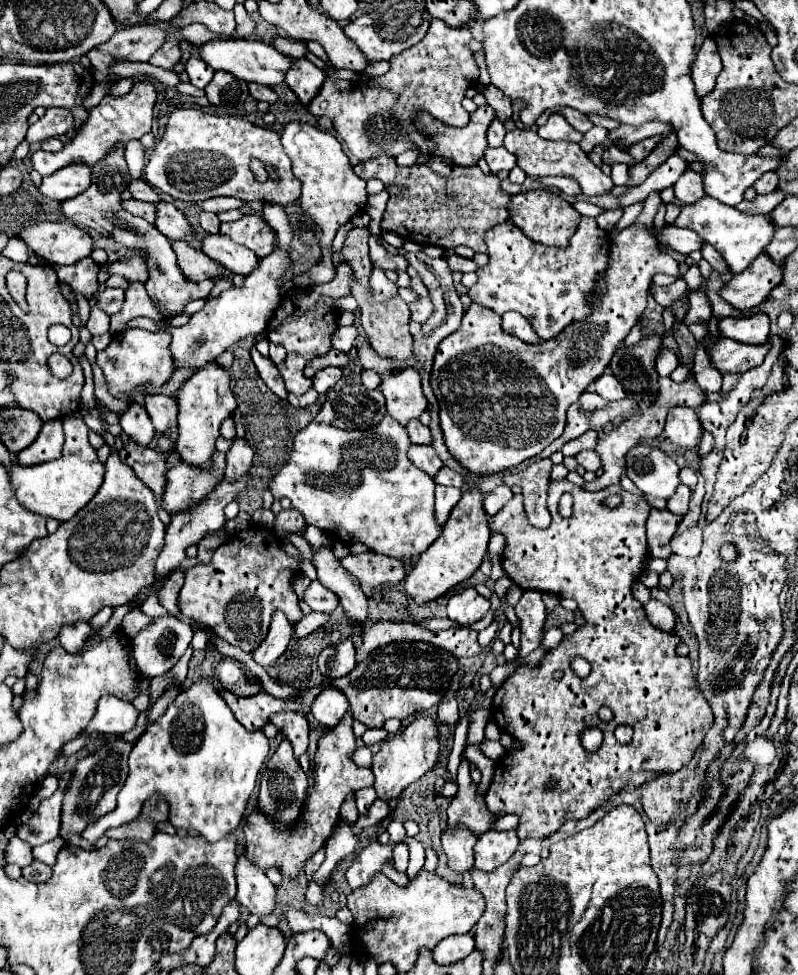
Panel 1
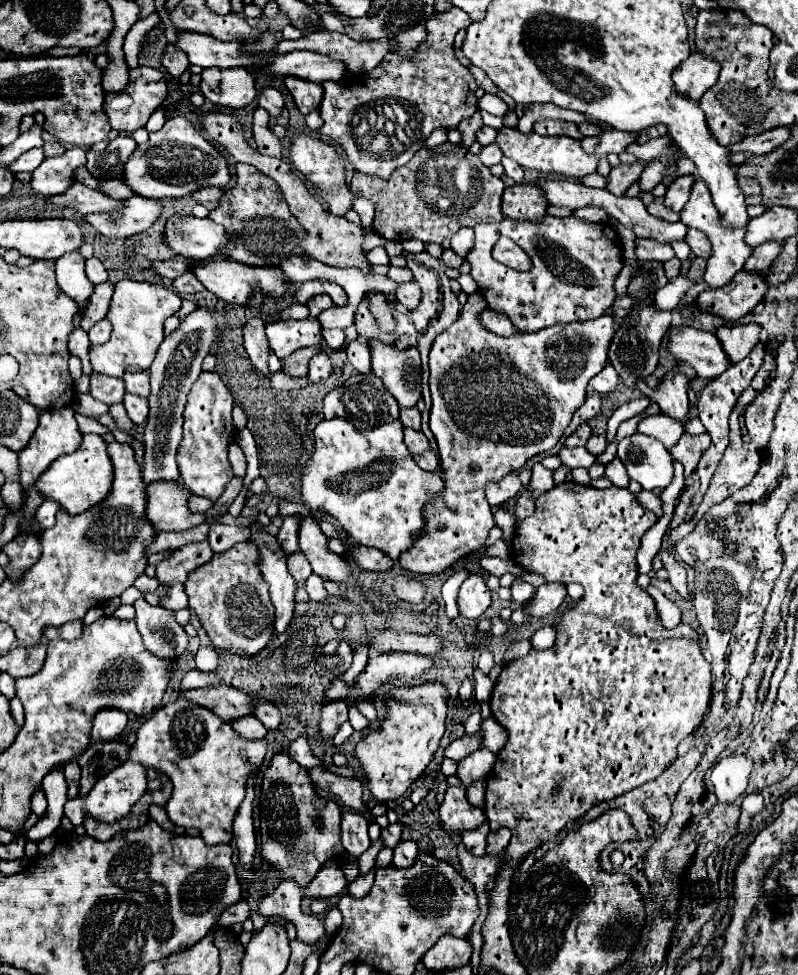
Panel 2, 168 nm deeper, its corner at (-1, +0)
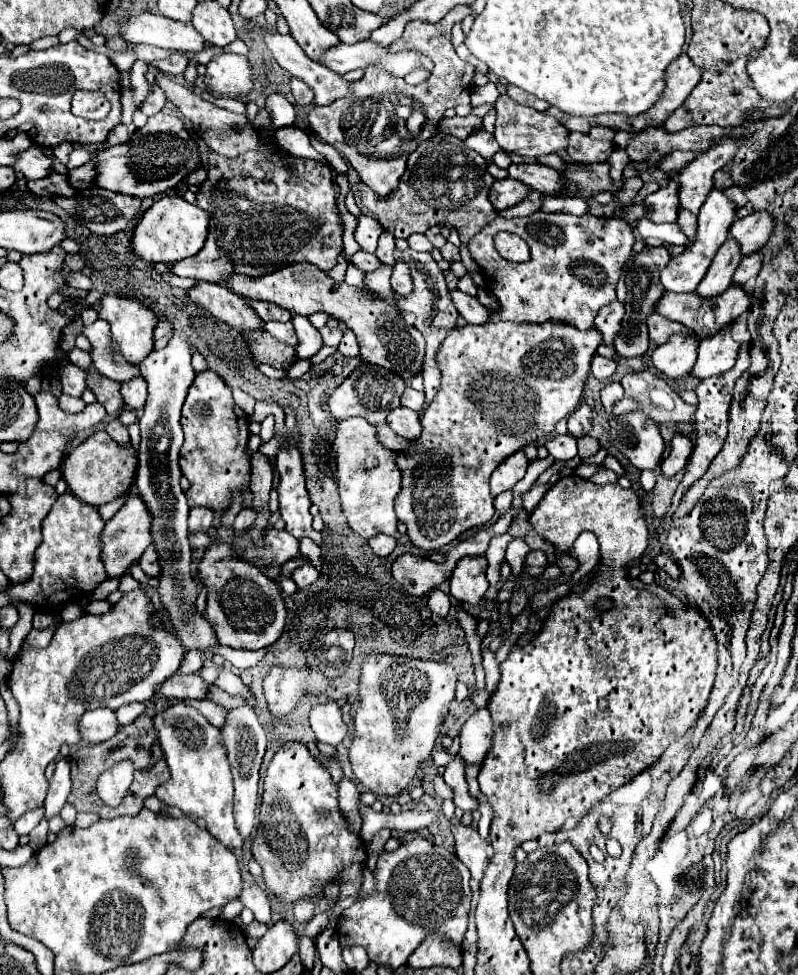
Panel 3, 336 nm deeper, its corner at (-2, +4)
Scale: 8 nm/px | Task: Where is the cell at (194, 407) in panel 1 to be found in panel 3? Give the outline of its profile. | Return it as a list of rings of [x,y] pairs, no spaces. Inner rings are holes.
[[[205,370],[195,376],[189,388],[189,398],[183,406],[181,428],[185,432],[185,442],[181,448],[181,470],[191,482],[187,492],[189,506],[209,506],[213,510],[223,510],[231,502],[231,490],[243,486],[247,492],[247,482],[251,476],[251,462],[247,452],[247,416],[239,410],[231,398],[231,388],[215,370]]]

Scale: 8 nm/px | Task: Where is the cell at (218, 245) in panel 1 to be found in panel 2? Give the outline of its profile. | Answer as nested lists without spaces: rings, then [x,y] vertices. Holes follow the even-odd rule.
[[[178,216],[178,220],[166,222],[162,240],[182,258],[206,260],[218,254],[220,244],[228,242],[228,234],[210,218]]]

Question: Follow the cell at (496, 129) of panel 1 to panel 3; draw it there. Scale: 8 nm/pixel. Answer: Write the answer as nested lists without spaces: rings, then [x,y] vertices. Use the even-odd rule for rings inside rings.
[[[473,114],[467,116],[467,118],[453,116],[453,118],[443,118],[443,120],[439,122],[439,130],[445,132],[445,134],[453,134],[453,136],[465,140],[465,138],[469,138],[471,134],[483,130],[483,122],[481,122],[481,118],[477,118],[477,116],[473,116]]]

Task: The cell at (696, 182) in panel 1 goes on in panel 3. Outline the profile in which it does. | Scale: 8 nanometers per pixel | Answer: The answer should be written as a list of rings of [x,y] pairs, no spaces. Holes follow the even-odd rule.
[[[669,180],[661,190],[645,198],[647,218],[653,222],[675,222],[679,214],[679,184]]]

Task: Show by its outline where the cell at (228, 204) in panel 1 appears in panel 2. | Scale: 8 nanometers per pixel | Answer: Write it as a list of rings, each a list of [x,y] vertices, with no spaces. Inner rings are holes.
[[[204,188],[204,190],[196,190],[196,194],[192,194],[192,198],[196,202],[218,202],[222,196],[220,188]]]

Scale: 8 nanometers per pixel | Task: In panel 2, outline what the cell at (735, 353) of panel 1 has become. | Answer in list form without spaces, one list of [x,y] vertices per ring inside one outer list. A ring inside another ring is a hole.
[[[678,322],[670,326],[668,350],[676,360],[692,366],[700,378],[716,378],[732,366],[720,346],[720,340],[712,332]]]

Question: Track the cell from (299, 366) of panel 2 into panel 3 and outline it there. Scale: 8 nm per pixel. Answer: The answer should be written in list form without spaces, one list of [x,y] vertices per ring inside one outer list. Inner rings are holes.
[[[261,332],[261,338],[249,344],[249,352],[257,364],[269,364],[273,368],[291,366],[291,362],[297,358],[297,350],[293,346],[277,342],[267,332]]]

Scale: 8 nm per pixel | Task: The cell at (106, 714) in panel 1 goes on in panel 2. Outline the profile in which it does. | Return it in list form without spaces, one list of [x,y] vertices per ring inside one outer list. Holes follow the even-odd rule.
[[[106,708],[106,710],[100,710],[94,718],[94,724],[92,724],[92,740],[114,740],[118,738],[124,728],[128,724],[128,718],[126,718],[126,712],[122,710],[116,710],[116,708]]]

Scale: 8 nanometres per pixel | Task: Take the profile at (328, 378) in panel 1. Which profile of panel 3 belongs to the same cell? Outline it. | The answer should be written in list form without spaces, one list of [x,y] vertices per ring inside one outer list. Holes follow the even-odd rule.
[[[293,316],[291,322],[293,322],[293,326],[297,330],[297,338],[299,338],[297,356],[301,360],[307,360],[307,358],[315,356],[323,348],[321,334],[311,326],[311,322],[305,316]]]

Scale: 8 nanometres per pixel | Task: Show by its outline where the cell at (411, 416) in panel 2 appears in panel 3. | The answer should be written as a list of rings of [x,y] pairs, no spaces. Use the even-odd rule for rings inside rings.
[[[407,386],[405,392],[403,392],[403,396],[401,396],[401,406],[409,408],[413,412],[421,412],[423,410],[423,404],[425,404],[425,394],[413,390],[411,386]]]

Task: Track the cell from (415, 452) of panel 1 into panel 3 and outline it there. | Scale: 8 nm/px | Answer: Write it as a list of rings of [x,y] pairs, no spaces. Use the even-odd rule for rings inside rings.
[[[393,410],[387,418],[387,424],[393,428],[393,432],[397,432],[399,436],[407,438],[407,440],[417,440],[421,436],[421,422],[419,422],[419,414],[413,410]]]

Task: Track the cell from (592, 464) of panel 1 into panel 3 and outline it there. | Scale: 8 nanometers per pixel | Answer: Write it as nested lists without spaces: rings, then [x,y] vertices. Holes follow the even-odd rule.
[[[569,434],[565,436],[553,436],[547,440],[547,450],[557,460],[571,460],[577,456],[577,440]]]

